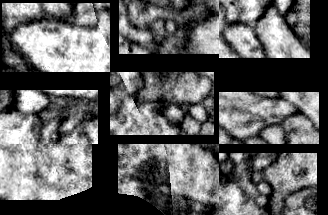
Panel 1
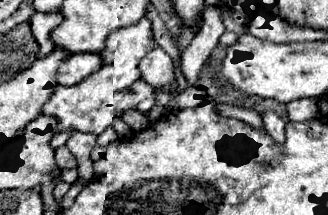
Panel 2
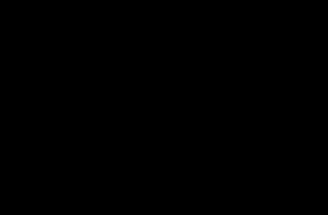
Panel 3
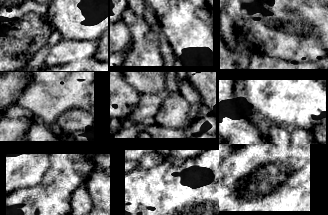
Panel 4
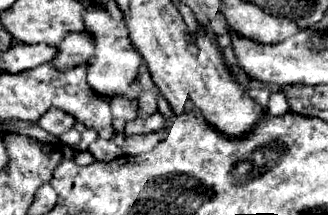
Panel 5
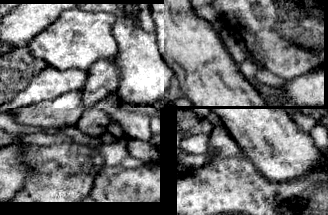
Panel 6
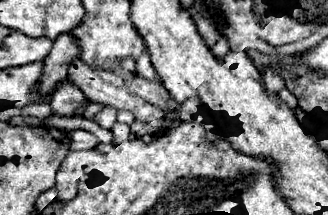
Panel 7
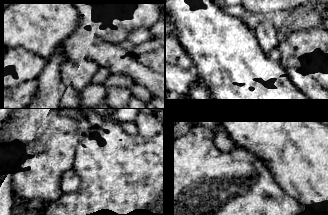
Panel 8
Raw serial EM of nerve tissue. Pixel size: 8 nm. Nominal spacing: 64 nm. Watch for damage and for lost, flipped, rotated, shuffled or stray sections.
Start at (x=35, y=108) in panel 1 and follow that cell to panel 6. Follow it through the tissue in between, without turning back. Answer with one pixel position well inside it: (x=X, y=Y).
(x=322, y=138)

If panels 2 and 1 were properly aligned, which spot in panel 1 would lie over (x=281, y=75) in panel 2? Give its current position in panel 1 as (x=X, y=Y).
(x=74, y=57)

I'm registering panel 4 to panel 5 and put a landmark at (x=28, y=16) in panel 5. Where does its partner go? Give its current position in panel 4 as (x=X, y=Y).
(x=63, y=13)

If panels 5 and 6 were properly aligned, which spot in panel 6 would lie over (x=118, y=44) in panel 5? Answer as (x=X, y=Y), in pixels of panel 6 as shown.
(x=154, y=63)

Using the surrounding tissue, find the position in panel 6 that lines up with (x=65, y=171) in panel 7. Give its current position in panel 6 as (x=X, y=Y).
(x=98, y=186)

